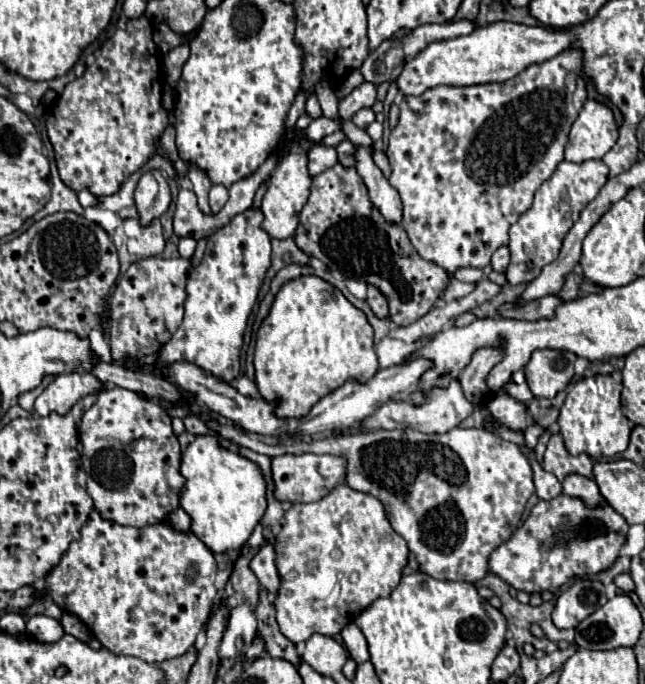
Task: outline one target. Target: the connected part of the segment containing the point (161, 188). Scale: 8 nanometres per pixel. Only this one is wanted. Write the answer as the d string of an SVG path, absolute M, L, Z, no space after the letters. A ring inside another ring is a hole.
M151 170L139 178L135 190L135 206L139 212L139 222L147 226L149 222L161 218L171 204L171 190L161 172Z

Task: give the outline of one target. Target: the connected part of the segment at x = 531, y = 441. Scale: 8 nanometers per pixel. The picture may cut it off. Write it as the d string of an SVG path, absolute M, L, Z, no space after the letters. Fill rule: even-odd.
M531 424L525 432L523 432L523 436L525 436L525 446L533 452L535 450L535 446L537 446L538 438L545 432L545 429L540 427L537 424Z

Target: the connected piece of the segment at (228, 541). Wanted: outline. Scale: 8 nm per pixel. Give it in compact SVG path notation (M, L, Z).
M197 436L183 452L179 472L185 478L179 504L191 518L191 532L215 554L241 548L267 508L265 480L259 466L221 448L213 436Z

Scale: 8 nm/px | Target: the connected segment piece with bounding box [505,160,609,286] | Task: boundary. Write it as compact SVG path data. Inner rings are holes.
M563 160L557 166L555 174L549 180L545 180L535 192L533 206L509 230L511 262L505 272L509 284L517 286L517 284L533 282L539 276L541 268L559 256L563 238L567 236L571 226L577 222L581 210L605 186L607 178L609 178L609 168L605 166L603 160L585 160L581 164Z

